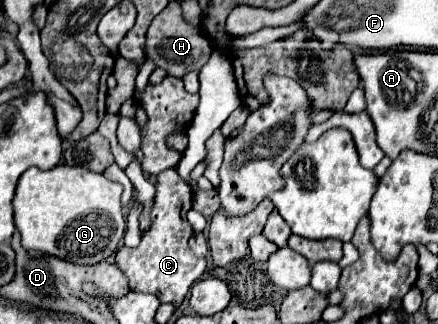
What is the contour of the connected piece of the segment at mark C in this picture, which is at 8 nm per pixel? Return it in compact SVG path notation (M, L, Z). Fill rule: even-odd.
M169 168L157 176L157 196L151 210L151 230L143 236L137 248L121 248L115 256L115 262L127 276L131 290L155 294L159 302L181 306L189 288L205 272L205 258L197 258L187 244L193 236L193 228L185 218L185 212L189 212L191 208L191 198L191 186L177 174L175 168Z

